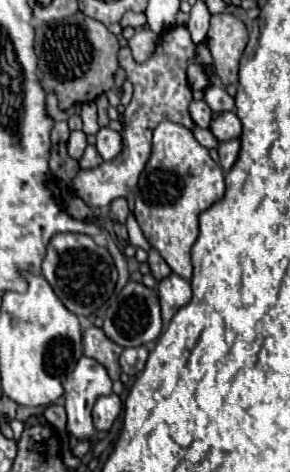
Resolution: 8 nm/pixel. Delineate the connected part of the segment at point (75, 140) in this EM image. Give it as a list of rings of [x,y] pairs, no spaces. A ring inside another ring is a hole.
[[[72,131],[68,139],[68,155],[74,161],[80,161],[80,157],[84,155],[84,149],[86,149],[86,135],[82,131]]]

